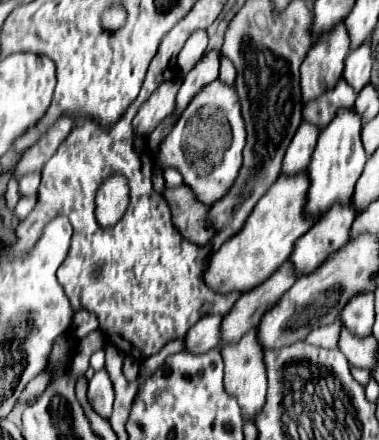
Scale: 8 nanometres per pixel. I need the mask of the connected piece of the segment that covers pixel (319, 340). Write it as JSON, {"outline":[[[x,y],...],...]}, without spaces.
{"outline":[[[334,321],[332,325],[324,325],[318,327],[314,331],[310,331],[310,335],[306,337],[306,341],[310,341],[316,347],[324,347],[324,349],[338,349],[338,335],[340,335],[340,321]]]}

